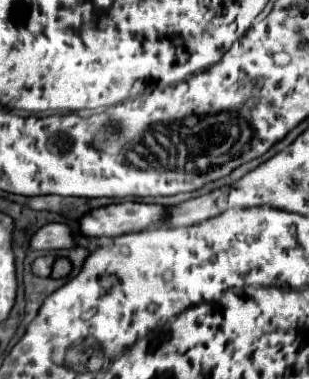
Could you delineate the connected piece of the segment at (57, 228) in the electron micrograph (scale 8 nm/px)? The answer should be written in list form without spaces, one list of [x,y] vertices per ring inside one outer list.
[[[47,223],[41,229],[37,229],[29,239],[31,249],[39,251],[51,251],[51,249],[65,249],[73,247],[71,229],[63,223]]]

